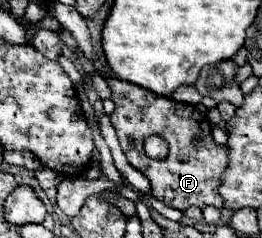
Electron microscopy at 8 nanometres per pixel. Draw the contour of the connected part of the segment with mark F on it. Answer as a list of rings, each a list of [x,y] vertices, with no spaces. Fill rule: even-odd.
[[[117,78],[107,80],[113,90],[111,100],[115,102],[115,110],[109,116],[113,128],[117,130],[119,144],[133,168],[143,172],[149,178],[151,194],[165,202],[171,208],[185,212],[195,206],[203,208],[207,204],[223,208],[223,198],[219,196],[219,176],[227,168],[227,148],[217,146],[211,138],[211,124],[205,114],[201,114],[195,106],[175,102],[165,96],[157,96],[141,86],[131,82],[123,82]],[[151,134],[165,136],[169,144],[169,156],[165,160],[151,160],[143,152],[143,140]]]

